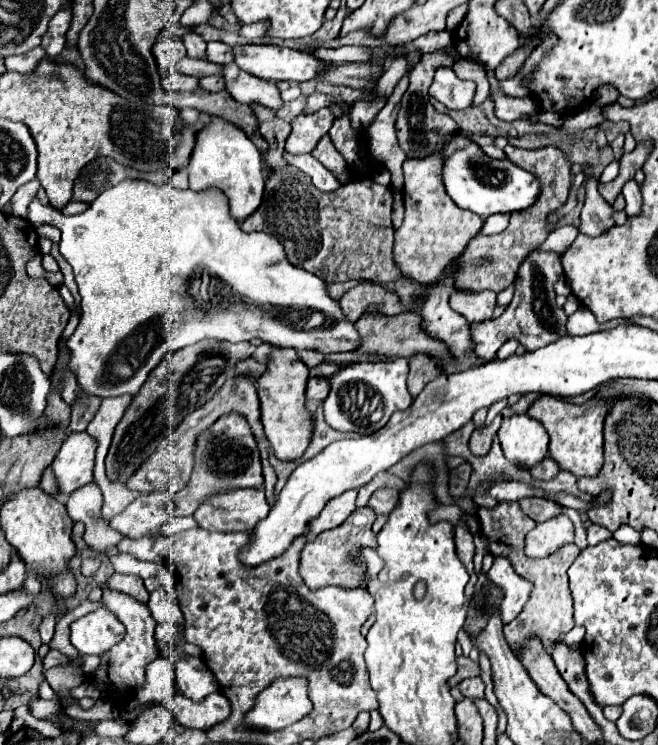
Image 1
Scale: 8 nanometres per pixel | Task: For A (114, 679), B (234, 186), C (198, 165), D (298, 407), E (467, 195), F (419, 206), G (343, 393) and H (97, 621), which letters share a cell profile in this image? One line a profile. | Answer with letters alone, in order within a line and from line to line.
A
B C
D
E
F
G
H

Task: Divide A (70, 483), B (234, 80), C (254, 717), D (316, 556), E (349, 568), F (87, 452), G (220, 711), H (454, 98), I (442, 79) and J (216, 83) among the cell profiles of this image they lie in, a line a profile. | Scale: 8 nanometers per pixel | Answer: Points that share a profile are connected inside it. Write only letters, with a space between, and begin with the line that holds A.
A F
B
C
D E
G
H I
J

